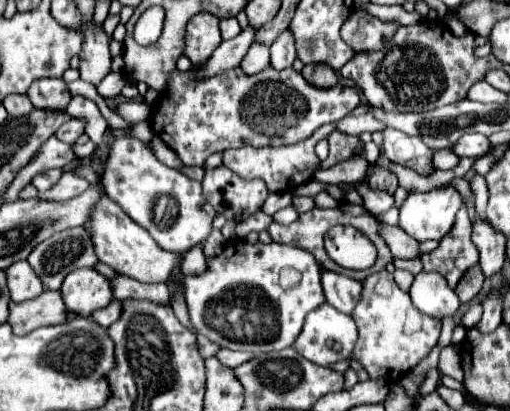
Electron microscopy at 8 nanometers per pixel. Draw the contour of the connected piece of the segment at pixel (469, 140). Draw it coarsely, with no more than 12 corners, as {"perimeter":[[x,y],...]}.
{"perimeter":[[466,134],[452,146],[456,156],[482,156],[486,136]]}

